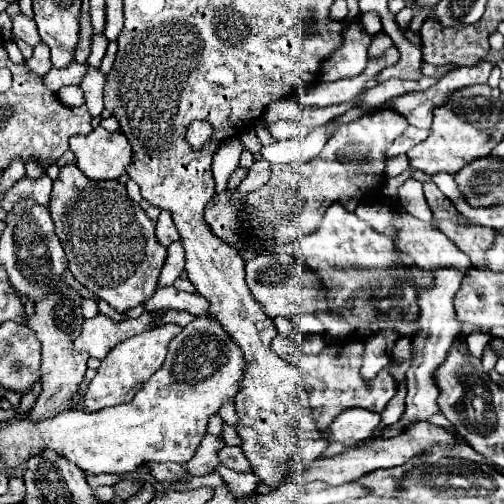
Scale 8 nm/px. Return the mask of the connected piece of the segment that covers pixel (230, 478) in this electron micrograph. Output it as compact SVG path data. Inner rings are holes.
M219 466L217 472L219 472L219 474L223 476L223 480L229 484L231 494L233 494L235 498L239 498L239 496L243 496L243 494L253 494L255 488L257 488L257 484L259 484L259 476L253 474L253 472L247 472L247 474L243 474L243 472L233 472L233 470L225 468L225 466Z

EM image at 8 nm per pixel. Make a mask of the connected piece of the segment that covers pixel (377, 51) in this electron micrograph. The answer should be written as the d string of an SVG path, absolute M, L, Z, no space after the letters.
M375 34L373 36L373 42L371 42L371 46L369 46L369 56L377 56L377 58L381 58L383 56L383 52L389 48L389 46L393 46L393 40L387 36L387 34Z

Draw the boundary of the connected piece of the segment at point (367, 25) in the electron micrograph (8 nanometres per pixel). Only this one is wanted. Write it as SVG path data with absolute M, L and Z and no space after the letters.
M376 12L362 14L361 23L369 35L373 35L382 29L381 20Z

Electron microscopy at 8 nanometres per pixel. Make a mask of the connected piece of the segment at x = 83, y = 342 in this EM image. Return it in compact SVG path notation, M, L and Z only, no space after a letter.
M143 312L135 320L123 320L123 322L113 322L109 316L97 314L95 318L89 318L81 324L81 334L73 340L73 348L85 350L89 356L101 360L119 342L149 330L151 322L153 314L149 312Z

